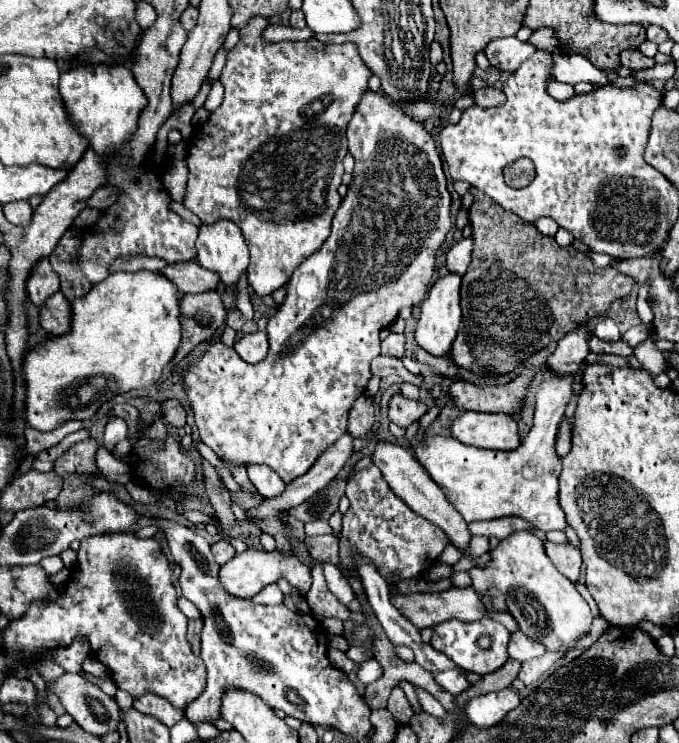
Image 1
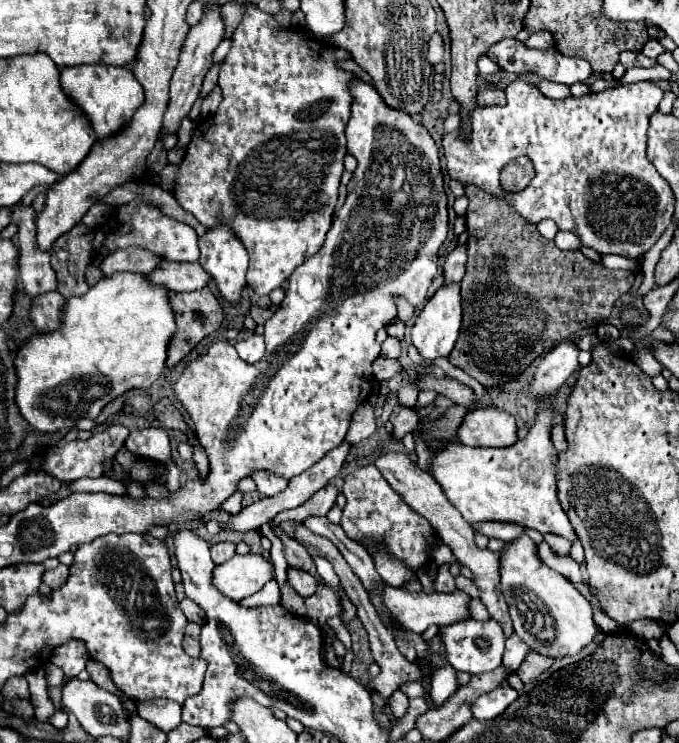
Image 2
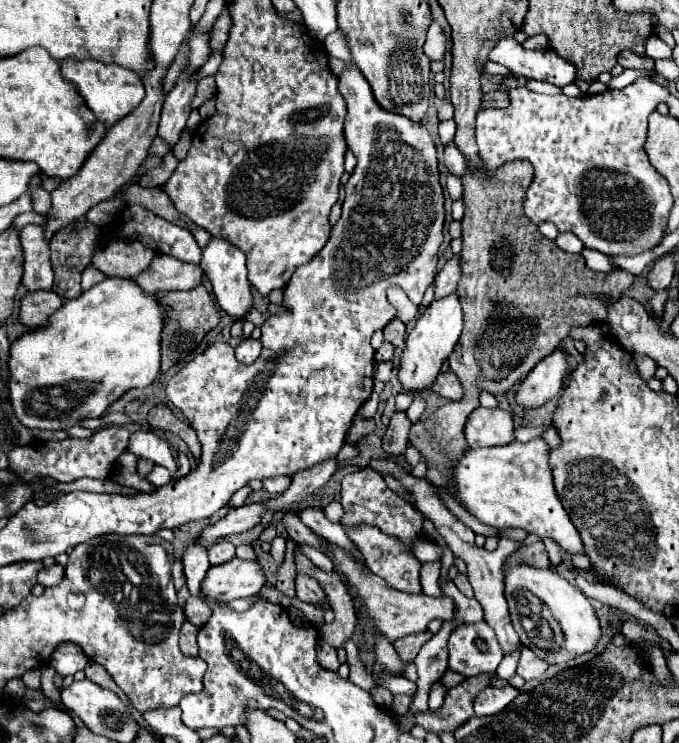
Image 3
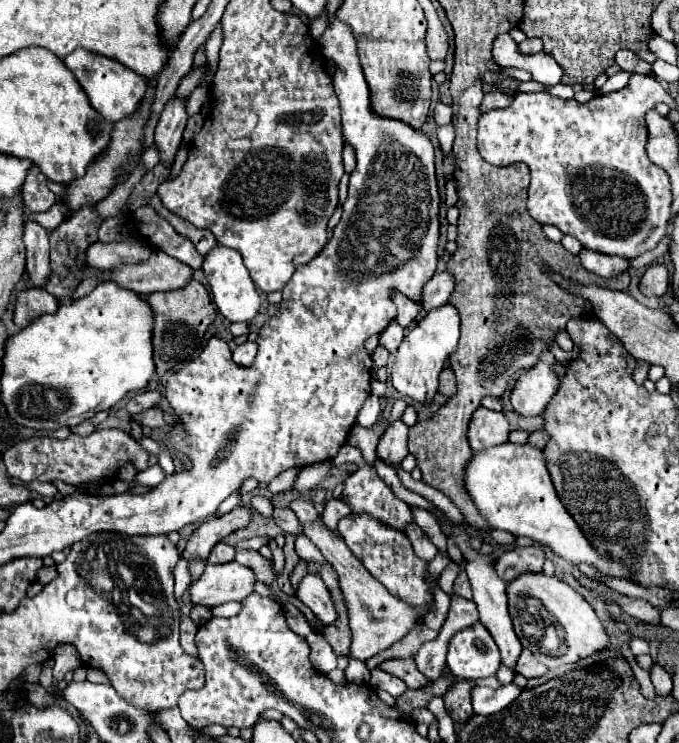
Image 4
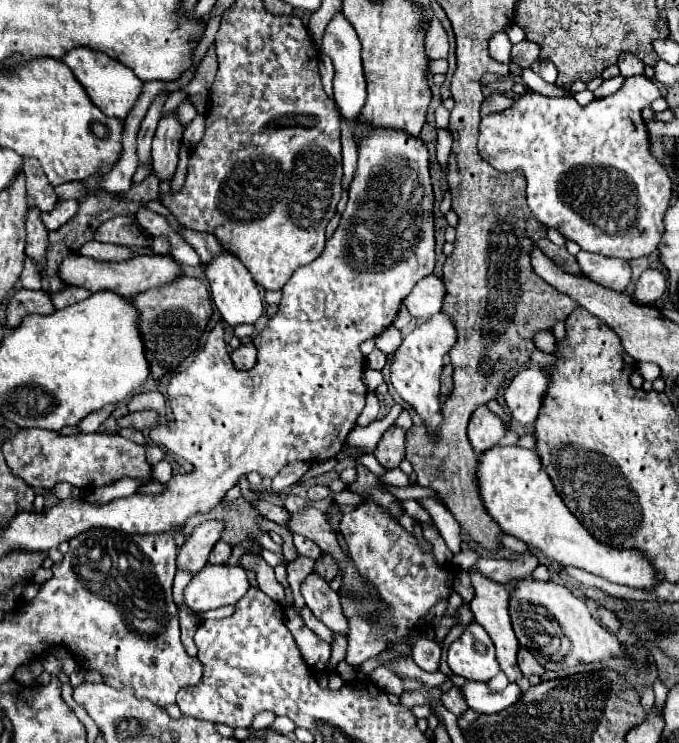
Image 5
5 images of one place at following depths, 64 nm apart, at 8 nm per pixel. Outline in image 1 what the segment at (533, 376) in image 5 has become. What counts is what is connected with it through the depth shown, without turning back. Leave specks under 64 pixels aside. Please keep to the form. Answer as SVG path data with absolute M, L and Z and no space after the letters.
M582 326L576 332L564 336L556 346L554 354L550 354L548 366L560 374L578 372L582 368L582 362L590 354L590 346L588 346L590 336L592 334L588 332L588 326Z

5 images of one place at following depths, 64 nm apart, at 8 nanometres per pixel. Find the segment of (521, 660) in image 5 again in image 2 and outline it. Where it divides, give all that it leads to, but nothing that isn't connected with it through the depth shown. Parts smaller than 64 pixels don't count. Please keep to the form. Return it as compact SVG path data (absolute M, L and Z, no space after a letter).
M530 652L524 662L520 664L520 668L516 670L520 680L522 682L532 682L534 678L538 678L546 668L550 668L554 662L554 658L548 658L548 656L542 656L542 654L536 654L536 652Z

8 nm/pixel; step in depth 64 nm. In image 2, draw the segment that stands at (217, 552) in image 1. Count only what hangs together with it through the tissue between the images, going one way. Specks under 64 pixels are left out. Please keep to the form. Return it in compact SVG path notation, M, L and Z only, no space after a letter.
M218 542L218 544L214 544L210 550L212 550L212 560L216 562L216 564L224 564L226 560L230 560L234 554L236 554L236 550L234 550L236 546L232 544L232 542Z

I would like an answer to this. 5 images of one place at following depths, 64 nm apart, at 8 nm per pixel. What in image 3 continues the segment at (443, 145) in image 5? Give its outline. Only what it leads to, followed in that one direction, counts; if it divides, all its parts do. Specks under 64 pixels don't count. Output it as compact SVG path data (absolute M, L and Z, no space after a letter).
M444 120L444 122L440 122L438 134L440 134L442 144L448 144L448 142L454 138L454 134L456 134L456 122L454 122L454 120Z

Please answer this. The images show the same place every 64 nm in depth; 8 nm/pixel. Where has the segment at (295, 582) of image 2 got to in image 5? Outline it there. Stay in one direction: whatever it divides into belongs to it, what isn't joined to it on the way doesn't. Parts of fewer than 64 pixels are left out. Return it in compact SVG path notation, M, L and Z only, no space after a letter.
M310 574L302 582L300 592L306 600L306 606L320 622L324 622L336 634L348 634L348 622L340 606L340 596L326 584L322 576Z

